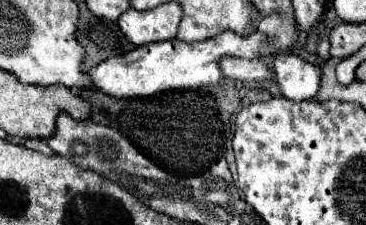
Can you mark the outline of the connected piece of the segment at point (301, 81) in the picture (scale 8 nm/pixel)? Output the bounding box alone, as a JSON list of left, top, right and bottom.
[275,53,323,101]

